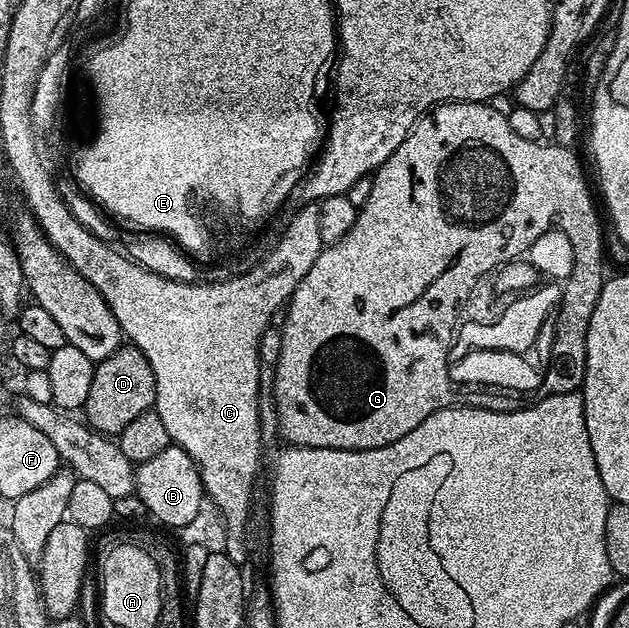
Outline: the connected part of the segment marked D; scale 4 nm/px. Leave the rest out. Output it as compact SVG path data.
M121 344L106 360L95 363L94 381L90 383L90 396L82 411L87 425L97 433L118 436L122 428L134 416L142 416L156 404L156 381L150 360L138 347Z

